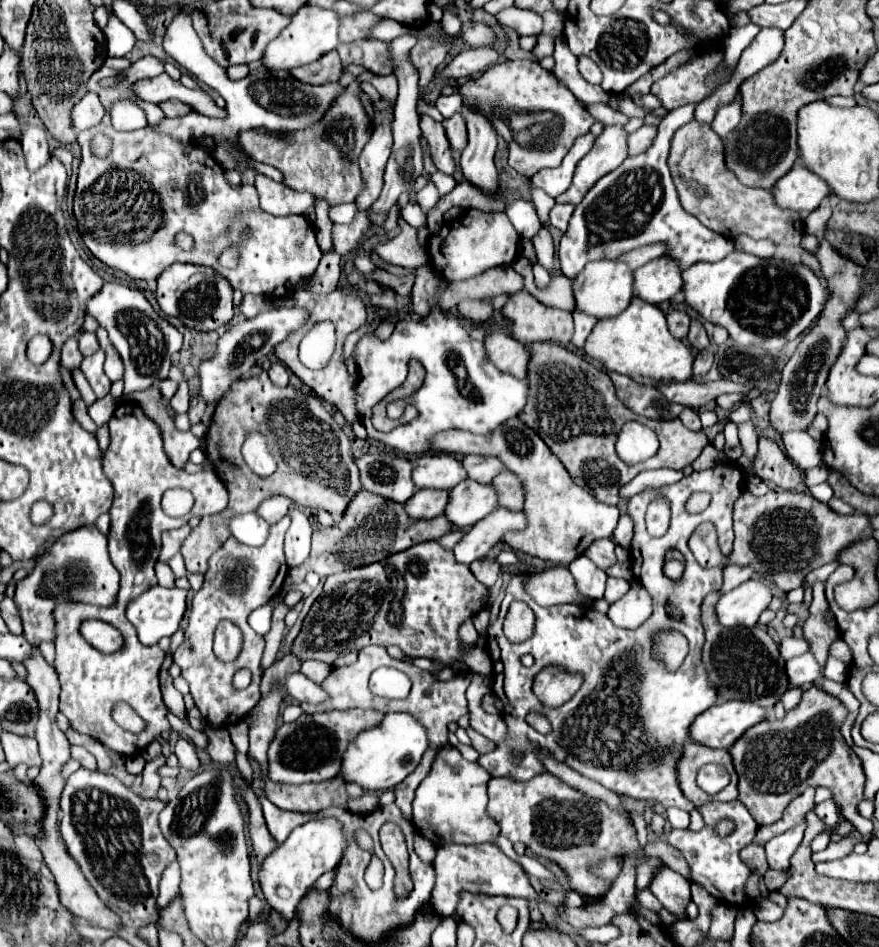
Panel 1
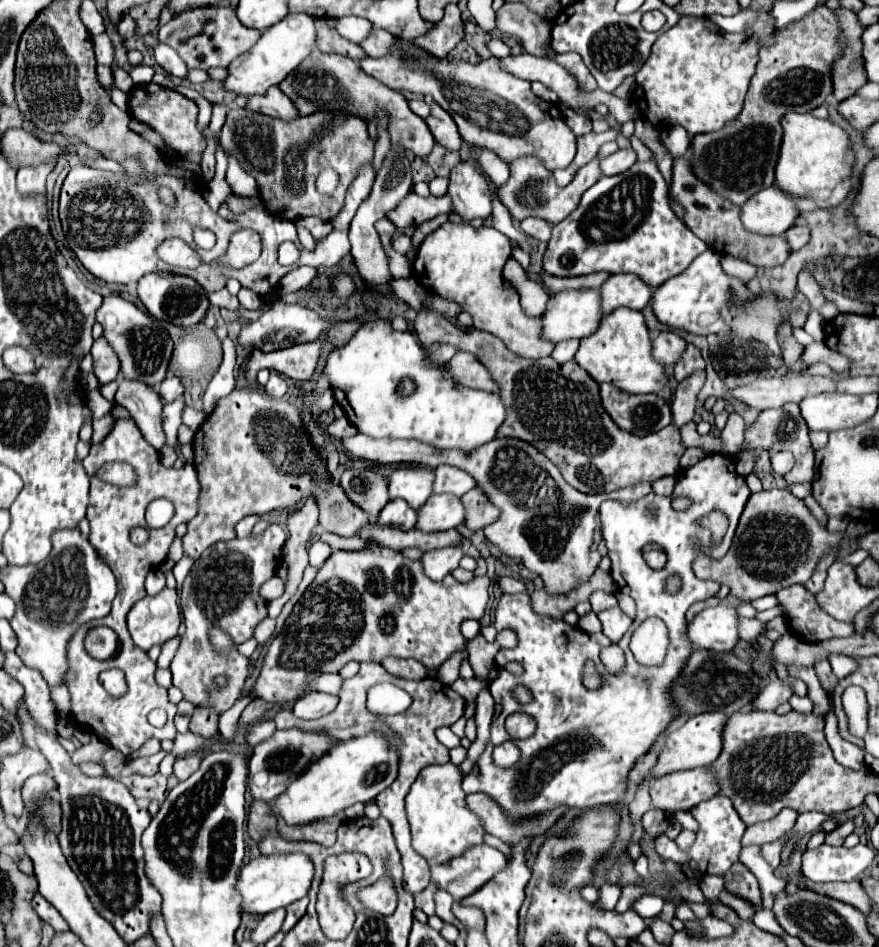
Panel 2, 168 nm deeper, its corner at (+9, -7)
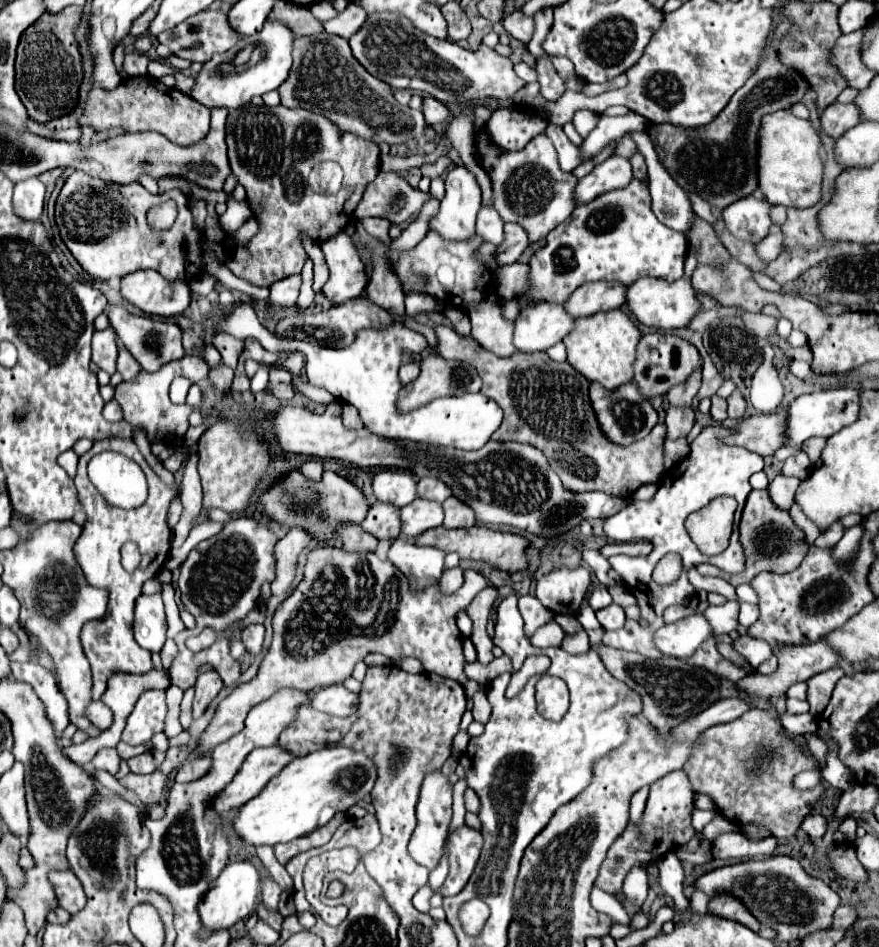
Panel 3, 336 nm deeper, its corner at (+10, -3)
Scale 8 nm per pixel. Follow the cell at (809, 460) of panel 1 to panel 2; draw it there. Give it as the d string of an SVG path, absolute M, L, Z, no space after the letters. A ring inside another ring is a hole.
M770 451L770 463L776 473L786 475L794 467L794 455L790 451Z

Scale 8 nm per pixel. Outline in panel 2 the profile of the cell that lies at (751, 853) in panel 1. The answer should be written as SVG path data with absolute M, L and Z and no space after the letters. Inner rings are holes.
M740 861L734 863L728 873L724 875L726 881L726 889L748 899L752 905L756 905L756 909L760 907L760 889L758 889L758 879L754 877L754 873L742 865Z

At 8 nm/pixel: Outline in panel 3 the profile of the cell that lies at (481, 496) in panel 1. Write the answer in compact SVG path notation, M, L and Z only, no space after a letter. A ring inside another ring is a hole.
M415 499L413 503L401 507L401 533L411 541L423 531L439 527L441 523L443 523L443 509L435 501Z

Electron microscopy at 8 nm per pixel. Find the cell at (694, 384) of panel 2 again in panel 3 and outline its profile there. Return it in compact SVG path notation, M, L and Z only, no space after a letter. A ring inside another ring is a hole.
M669 407L667 409L667 437L669 439L681 439L681 437L687 437L687 433L691 431L695 423L695 413L693 409L675 409L675 407Z

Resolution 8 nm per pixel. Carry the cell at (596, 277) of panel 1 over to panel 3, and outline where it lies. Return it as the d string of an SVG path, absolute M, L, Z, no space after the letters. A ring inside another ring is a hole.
M541 301L527 305L515 319L515 349L521 353L547 351L573 329L573 323L575 319L563 309L561 303Z

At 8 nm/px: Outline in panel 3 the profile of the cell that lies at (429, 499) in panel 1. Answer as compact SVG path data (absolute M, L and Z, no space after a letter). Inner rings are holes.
M375 503L369 507L361 529L375 535L377 539L395 539L401 533L401 519L399 509L387 503Z

